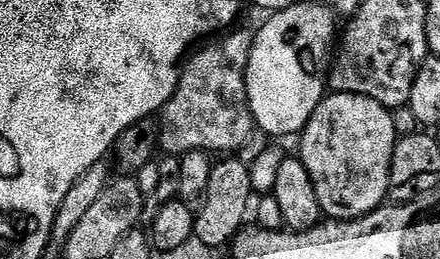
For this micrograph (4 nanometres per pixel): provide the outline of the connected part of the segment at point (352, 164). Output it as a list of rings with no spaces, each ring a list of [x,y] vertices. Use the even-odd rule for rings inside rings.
[[[348,93],[324,96],[301,134],[303,166],[309,171],[319,206],[331,219],[358,219],[388,200],[391,160],[397,132],[392,110],[368,97]]]

